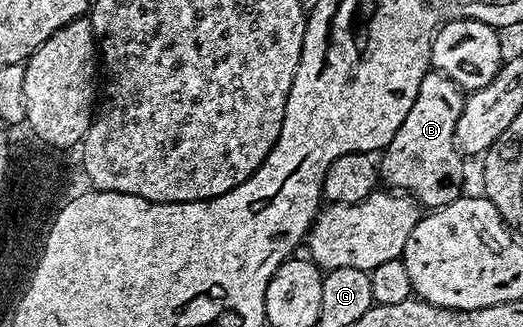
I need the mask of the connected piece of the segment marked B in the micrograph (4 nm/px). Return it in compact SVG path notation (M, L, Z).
M429 70L424 75L410 114L406 114L402 126L398 126L398 134L394 134L378 160L379 179L383 183L385 180L389 189L411 196L428 210L446 207L462 196L465 161L456 147L456 127L465 99L462 89L442 73Z

